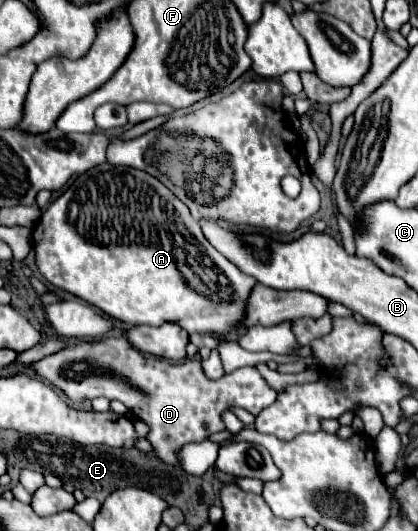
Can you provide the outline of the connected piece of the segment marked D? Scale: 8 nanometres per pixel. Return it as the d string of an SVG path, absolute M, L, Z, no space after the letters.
M107 337L79 347L67 347L55 355L35 361L31 371L39 379L45 379L53 387L61 389L73 403L91 401L93 393L95 397L107 397L111 401L121 401L125 407L135 407L133 413L151 427L147 439L153 443L157 455L171 465L177 463L175 453L185 443L205 441L211 433L223 431L225 425L221 421L221 413L229 407L243 407L251 415L259 415L277 399L277 393L255 367L241 367L213 381L205 377L199 359L173 363L147 357L131 347L123 337Z

